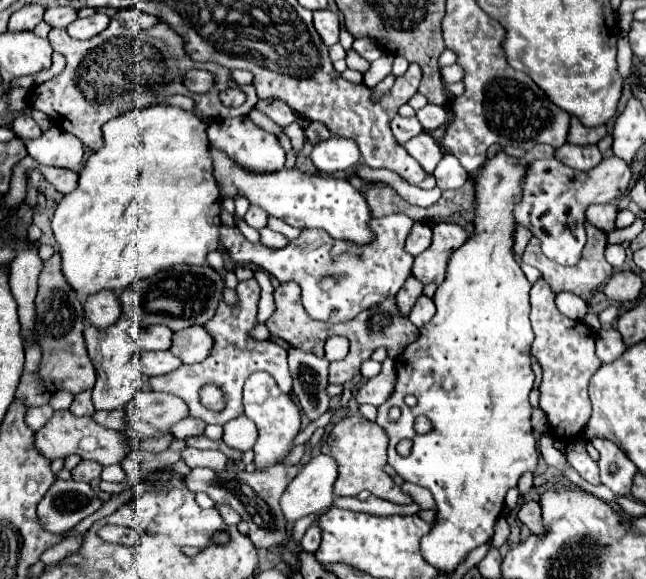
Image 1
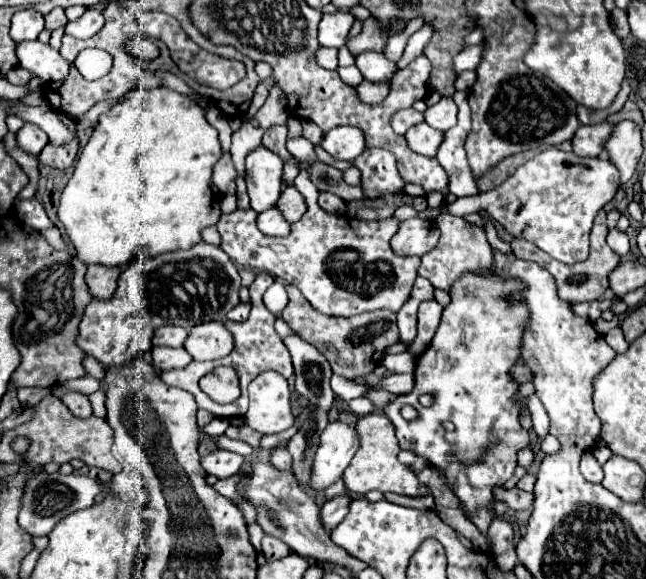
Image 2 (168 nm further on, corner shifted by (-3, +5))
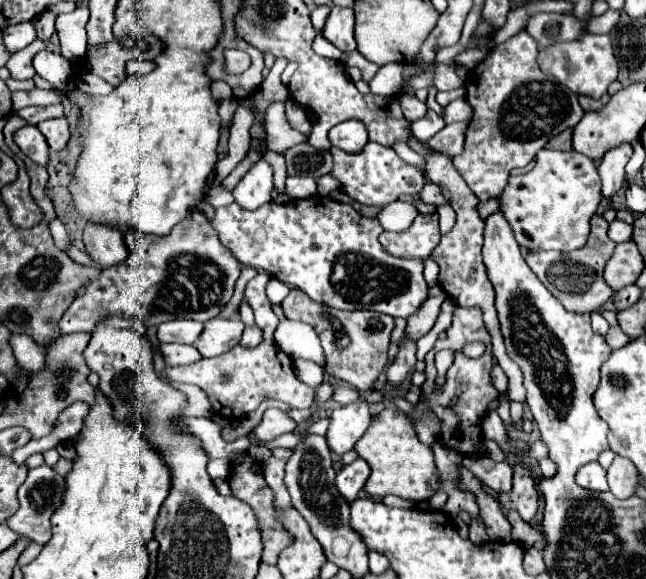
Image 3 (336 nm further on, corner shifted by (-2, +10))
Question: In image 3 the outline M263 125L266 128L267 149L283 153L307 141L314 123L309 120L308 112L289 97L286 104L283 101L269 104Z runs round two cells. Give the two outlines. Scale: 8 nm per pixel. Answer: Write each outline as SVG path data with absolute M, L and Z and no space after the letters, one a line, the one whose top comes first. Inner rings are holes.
M288 98L285 105L285 115L288 125L294 128L294 130L301 132L305 138L311 136L314 123L309 120L308 112L293 98Z
M271 102L266 108L264 128L266 128L265 144L268 150L283 153L293 146L307 141L304 135L294 130L286 121L285 102Z

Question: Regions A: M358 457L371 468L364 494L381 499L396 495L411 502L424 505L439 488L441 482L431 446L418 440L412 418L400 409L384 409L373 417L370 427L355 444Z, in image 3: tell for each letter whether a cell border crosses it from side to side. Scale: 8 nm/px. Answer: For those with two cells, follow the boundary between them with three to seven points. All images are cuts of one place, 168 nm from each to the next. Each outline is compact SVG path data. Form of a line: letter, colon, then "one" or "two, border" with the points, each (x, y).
A: one

